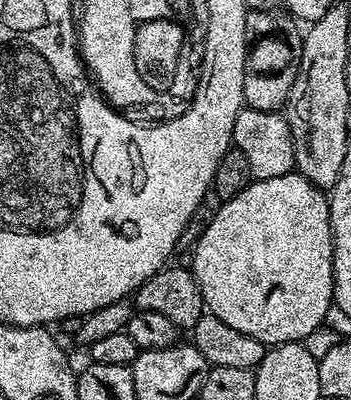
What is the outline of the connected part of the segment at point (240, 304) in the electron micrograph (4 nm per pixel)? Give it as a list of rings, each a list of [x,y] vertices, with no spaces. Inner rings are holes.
[[[292,171],[277,179],[252,180],[245,191],[218,207],[189,262],[206,312],[268,347],[287,341],[306,342],[306,337],[326,319],[327,312],[332,312],[335,300],[331,207],[324,190]]]

